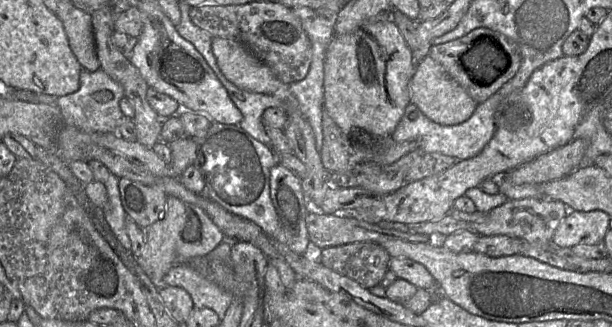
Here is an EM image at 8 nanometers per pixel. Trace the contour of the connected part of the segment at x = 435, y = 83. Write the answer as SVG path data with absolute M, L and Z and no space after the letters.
M429 55L415 67L410 82L410 99L426 117L440 125L463 123L471 117L477 106L468 93Z

